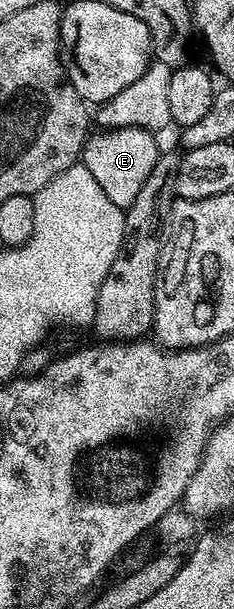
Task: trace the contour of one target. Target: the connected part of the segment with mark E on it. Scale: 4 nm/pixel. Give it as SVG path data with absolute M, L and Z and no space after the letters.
M109 128L96 130L84 141L82 163L90 174L94 174L94 182L102 186L106 198L114 202L114 206L127 210L138 198L146 178L150 178L150 170L158 162L162 148L156 145L157 137L144 128Z

